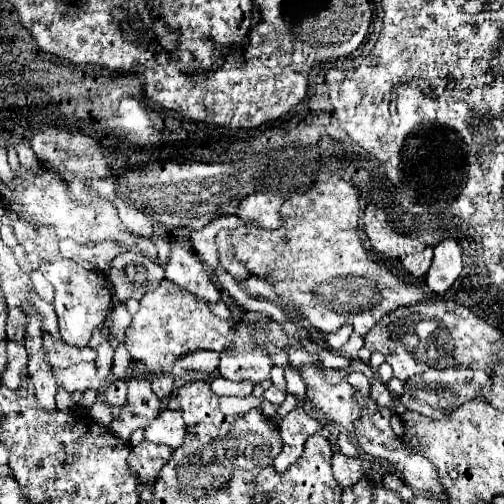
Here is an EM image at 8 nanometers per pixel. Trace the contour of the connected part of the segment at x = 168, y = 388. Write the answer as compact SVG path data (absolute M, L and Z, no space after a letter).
M158 373L152 377L152 389L154 393L164 399L164 397L170 397L172 395L172 389L174 389L174 377L170 373Z

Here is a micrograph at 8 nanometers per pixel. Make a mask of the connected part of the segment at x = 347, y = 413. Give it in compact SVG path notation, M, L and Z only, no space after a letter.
M304 365L300 375L308 387L308 399L312 405L320 409L332 423L340 425L348 435L354 435L354 423L362 417L360 403L354 397L356 389L346 381L340 385L330 385L312 365Z

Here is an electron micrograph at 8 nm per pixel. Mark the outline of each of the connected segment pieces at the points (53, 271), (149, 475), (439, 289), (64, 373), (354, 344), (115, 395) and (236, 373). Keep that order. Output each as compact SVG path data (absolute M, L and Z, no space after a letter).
M38 227L36 251L38 251L40 259L42 259L40 271L54 285L54 301L52 301L52 305L54 305L56 315L58 315L60 335L68 345L86 347L88 341L90 341L92 331L106 321L108 309L112 305L112 293L110 293L106 277L102 273L86 271L84 267L76 265L72 259L64 259L64 257L58 259L58 261L52 261L52 257L48 257L50 249L58 249L58 235L54 233L52 227Z
M142 441L132 447L128 457L128 469L134 473L138 483L154 483L158 471L168 463L172 451L166 445L152 445L150 441Z
M444 239L434 247L434 259L426 273L426 285L432 293L444 295L450 291L462 271L462 249L454 239Z
M80 363L68 369L54 367L54 377L58 381L58 387L66 389L68 393L88 391L88 389L100 391L102 387L102 381L96 377L96 367L92 363Z
M352 333L350 341L340 349L344 355L350 355L350 357L356 357L356 353L364 347L364 337L358 335L358 333Z
M116 381L108 387L108 391L104 393L104 401L108 405L116 405L116 407L122 407L124 401L126 401L126 393L128 393L128 385L126 381Z
M226 349L220 359L220 375L230 381L252 381L260 383L270 379L270 369L274 361L264 349L238 353L236 349Z

